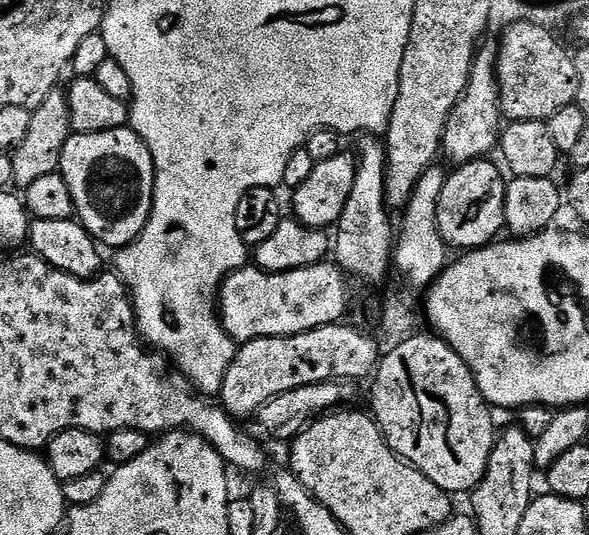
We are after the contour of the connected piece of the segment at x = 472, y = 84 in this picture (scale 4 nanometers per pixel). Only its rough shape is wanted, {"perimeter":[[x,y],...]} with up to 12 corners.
{"perimeter":[[484,41],[441,154],[462,164],[499,145],[499,47]]}

